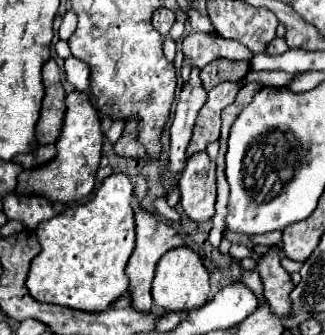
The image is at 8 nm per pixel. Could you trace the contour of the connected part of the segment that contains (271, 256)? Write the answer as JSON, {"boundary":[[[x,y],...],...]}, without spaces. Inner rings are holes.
{"boundary":[[[280,244],[270,246],[270,250],[262,254],[256,270],[262,278],[264,298],[270,304],[270,310],[280,318],[284,318],[284,314],[288,314],[288,304],[290,304],[288,296],[294,286],[290,282],[288,272],[280,266]]]}

